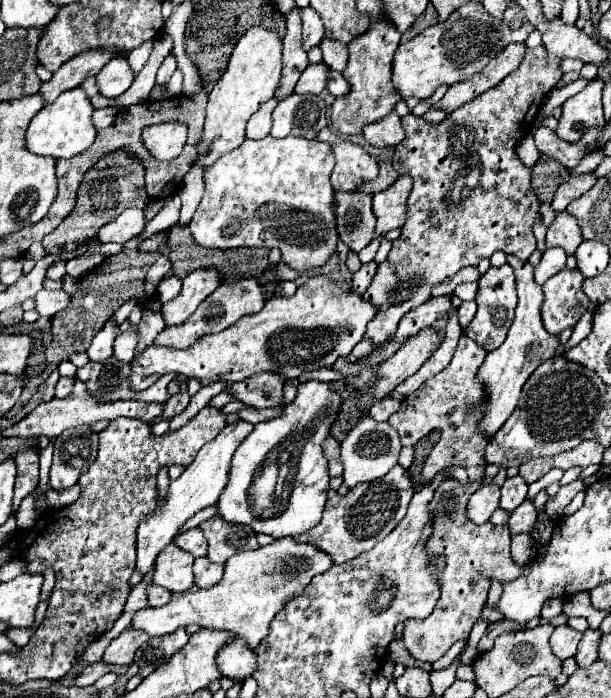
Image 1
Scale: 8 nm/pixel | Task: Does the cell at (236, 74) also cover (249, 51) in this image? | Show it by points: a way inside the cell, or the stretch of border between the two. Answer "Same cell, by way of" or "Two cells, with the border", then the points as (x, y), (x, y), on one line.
Same cell, by way of (239, 63)

